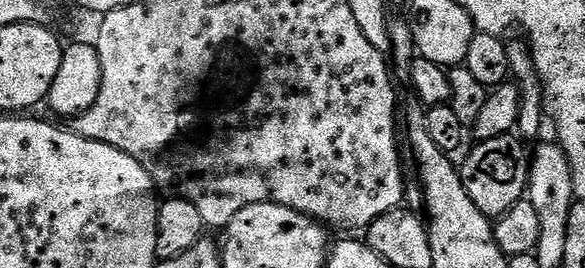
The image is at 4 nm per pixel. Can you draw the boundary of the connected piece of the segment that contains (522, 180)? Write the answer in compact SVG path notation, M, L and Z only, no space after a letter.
M511 134L484 140L473 146L475 148L467 154L466 161L461 161L460 164L462 185L464 190L468 190L468 198L476 202L476 206L485 216L500 217L527 195L531 163L527 145L517 135Z

